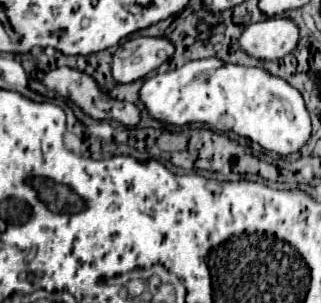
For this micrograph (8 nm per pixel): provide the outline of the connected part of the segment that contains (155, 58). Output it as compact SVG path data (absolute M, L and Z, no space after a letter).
M132 37L114 53L112 75L116 83L138 81L168 61L174 49L166 37Z

